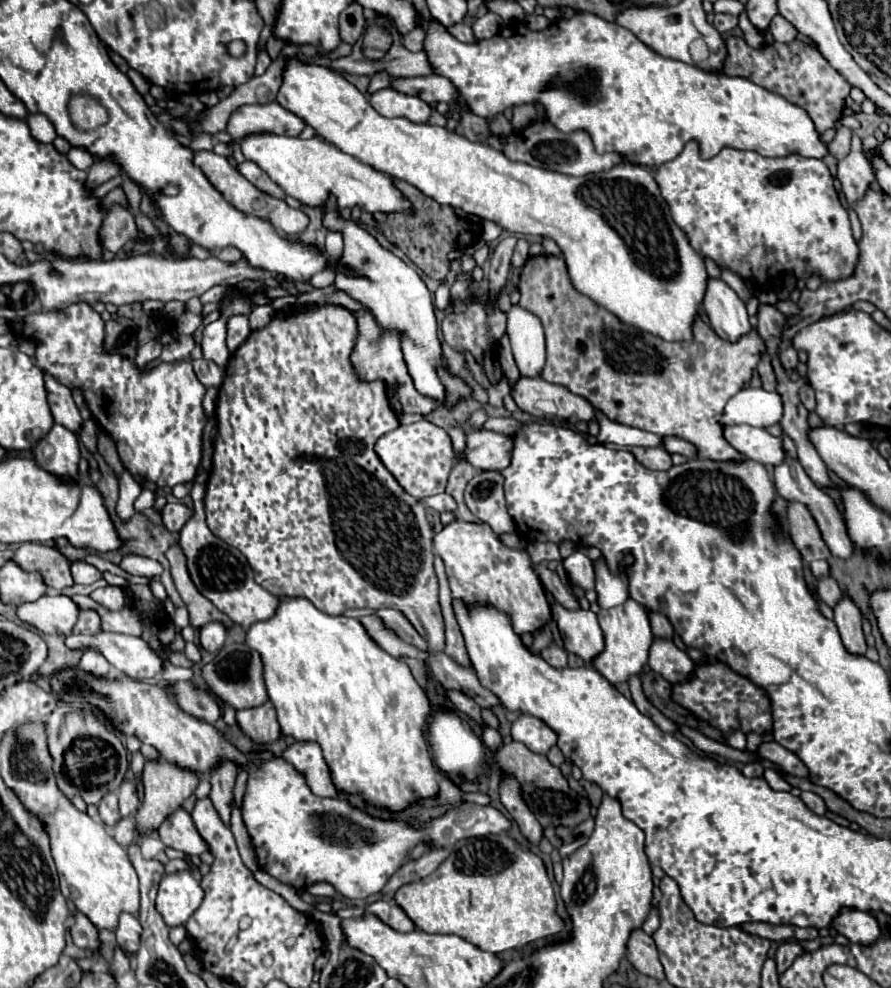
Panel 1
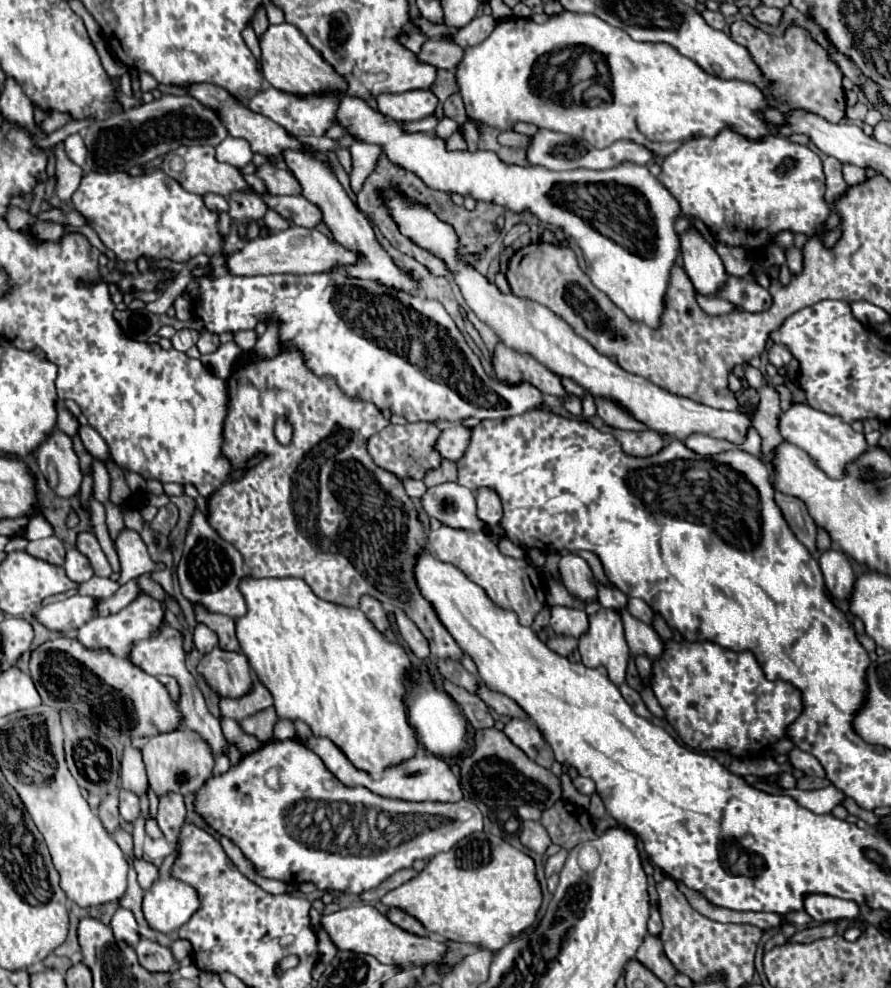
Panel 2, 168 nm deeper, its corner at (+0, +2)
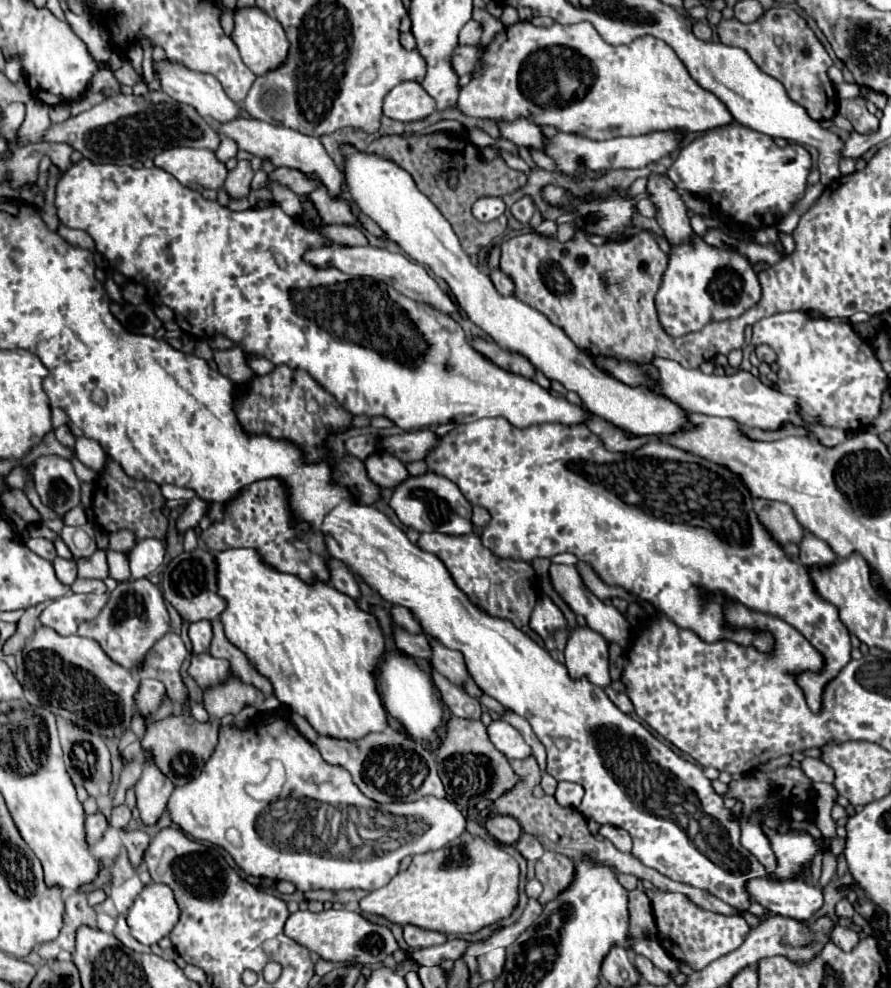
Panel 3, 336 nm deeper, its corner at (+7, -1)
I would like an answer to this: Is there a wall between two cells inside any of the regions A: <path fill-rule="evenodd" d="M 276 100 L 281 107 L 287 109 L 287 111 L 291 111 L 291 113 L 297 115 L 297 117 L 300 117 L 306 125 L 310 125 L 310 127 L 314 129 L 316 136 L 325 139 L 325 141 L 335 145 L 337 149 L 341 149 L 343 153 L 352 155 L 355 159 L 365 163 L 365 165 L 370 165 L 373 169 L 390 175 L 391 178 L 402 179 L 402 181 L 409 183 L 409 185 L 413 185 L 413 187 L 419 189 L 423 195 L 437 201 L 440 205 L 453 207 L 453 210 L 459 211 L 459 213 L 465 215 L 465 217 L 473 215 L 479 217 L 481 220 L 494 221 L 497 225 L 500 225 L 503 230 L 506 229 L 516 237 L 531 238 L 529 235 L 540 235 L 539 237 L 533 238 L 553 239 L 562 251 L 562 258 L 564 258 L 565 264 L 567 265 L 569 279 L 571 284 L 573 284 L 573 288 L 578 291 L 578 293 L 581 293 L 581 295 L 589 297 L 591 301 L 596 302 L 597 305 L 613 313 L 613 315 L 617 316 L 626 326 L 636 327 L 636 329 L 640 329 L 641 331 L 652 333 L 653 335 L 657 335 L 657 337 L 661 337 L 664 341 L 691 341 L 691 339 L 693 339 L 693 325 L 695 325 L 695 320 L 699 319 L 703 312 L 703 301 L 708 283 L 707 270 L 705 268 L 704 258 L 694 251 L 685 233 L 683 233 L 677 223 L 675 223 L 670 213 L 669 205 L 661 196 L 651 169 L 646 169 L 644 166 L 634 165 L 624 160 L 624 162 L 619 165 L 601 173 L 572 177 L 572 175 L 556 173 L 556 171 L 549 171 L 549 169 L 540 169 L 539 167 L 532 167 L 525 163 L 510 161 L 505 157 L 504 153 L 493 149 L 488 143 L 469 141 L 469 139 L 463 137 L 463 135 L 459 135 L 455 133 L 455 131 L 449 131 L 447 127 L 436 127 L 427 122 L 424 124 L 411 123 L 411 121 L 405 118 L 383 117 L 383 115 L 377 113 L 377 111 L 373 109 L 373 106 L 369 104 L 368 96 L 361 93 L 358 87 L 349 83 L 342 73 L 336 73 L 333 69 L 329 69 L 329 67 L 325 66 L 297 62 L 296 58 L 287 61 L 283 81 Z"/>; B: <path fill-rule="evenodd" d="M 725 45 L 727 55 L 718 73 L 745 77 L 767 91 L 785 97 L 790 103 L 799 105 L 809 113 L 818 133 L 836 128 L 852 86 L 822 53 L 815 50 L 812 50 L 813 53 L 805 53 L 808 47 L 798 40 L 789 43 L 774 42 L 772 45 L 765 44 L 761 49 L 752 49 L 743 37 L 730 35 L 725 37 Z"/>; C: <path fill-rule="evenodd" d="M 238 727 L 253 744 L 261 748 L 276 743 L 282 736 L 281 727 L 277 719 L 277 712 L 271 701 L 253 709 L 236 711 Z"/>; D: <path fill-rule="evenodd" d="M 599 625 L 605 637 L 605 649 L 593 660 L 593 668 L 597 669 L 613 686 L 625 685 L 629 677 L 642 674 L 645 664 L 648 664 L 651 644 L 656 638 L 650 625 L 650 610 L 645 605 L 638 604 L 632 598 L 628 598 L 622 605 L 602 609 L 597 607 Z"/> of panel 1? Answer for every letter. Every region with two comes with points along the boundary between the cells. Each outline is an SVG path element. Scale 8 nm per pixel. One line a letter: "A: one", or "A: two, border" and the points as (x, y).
A: one
B: one
C: one
D: one

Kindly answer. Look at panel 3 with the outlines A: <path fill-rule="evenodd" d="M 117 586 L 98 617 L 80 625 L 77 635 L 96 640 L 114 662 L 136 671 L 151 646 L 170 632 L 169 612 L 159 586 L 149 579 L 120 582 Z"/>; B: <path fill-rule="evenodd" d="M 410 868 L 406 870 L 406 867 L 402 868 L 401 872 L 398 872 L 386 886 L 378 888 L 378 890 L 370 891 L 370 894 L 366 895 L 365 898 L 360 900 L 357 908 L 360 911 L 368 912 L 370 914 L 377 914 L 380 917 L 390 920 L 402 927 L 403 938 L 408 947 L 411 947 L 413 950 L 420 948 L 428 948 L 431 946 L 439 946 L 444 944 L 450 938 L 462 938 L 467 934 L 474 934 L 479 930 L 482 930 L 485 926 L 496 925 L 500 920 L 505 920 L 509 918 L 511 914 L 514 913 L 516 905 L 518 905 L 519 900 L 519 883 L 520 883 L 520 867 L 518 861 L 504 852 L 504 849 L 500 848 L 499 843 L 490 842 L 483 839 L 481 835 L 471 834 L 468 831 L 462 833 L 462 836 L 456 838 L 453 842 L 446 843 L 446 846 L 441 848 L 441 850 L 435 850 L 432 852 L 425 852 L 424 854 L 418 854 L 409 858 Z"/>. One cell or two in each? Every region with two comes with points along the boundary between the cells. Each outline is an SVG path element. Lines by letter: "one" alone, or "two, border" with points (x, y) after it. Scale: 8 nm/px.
A: one
B: two, border (401, 926), (409, 923), (424, 929), (440, 931), (449, 938)

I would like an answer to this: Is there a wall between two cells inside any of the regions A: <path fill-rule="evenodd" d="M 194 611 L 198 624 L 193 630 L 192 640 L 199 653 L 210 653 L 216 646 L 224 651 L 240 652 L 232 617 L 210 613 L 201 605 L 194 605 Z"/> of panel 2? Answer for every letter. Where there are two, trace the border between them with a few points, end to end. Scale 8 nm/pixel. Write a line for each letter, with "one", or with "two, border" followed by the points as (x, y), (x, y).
A: two, border (198, 623), (202, 622), (216, 635), (218, 645)

